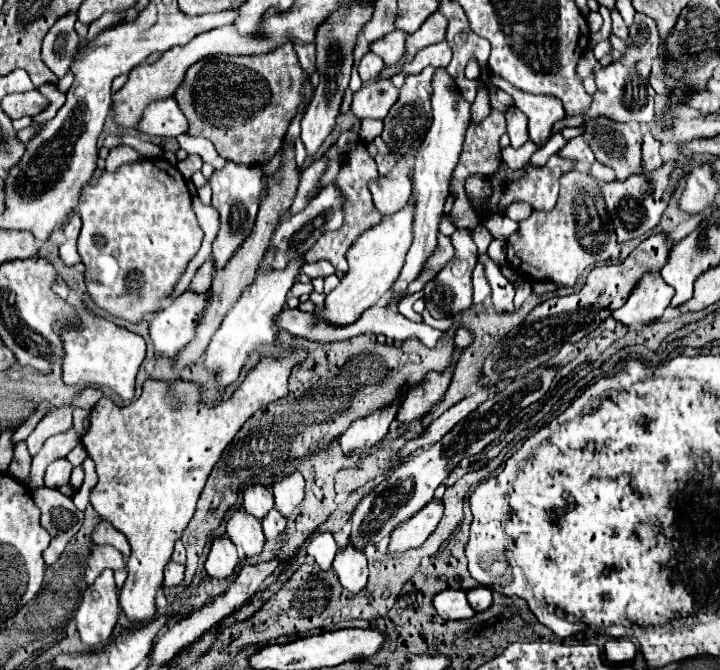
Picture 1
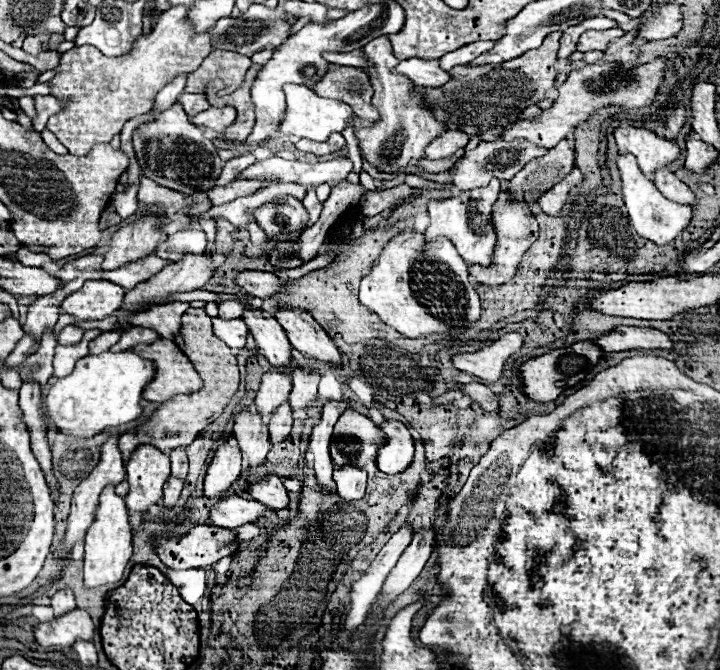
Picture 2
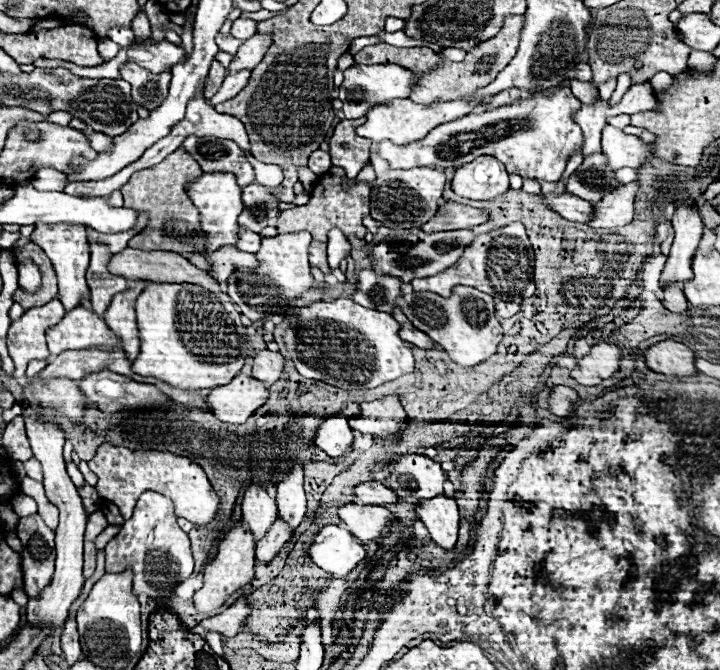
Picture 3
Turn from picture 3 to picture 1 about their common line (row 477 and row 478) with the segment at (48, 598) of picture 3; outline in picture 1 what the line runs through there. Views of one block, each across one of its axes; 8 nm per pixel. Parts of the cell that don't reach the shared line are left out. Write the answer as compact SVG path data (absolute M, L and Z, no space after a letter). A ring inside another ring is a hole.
M66 458L54 460L54 462L46 468L46 474L44 474L44 486L48 486L48 488L58 488L58 486L68 484L70 472L72 472L72 466L68 464Z

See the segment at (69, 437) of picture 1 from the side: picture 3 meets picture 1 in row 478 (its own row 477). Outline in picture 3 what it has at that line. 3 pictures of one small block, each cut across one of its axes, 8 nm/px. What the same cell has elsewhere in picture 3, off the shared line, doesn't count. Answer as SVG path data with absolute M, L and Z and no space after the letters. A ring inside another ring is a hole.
M34 458L26 460L26 462L24 462L24 470L26 470L26 474L28 474L30 478L42 482L42 466L38 464L38 460L34 460Z

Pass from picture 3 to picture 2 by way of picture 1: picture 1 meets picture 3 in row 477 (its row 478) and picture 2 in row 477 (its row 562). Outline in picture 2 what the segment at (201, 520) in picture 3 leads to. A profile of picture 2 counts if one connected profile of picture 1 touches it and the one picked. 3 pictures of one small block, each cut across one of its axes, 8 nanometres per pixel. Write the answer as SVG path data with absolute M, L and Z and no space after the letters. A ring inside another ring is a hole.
M138 444L126 464L130 492L126 506L130 512L146 512L150 504L162 500L162 486L170 476L170 458L152 444Z

